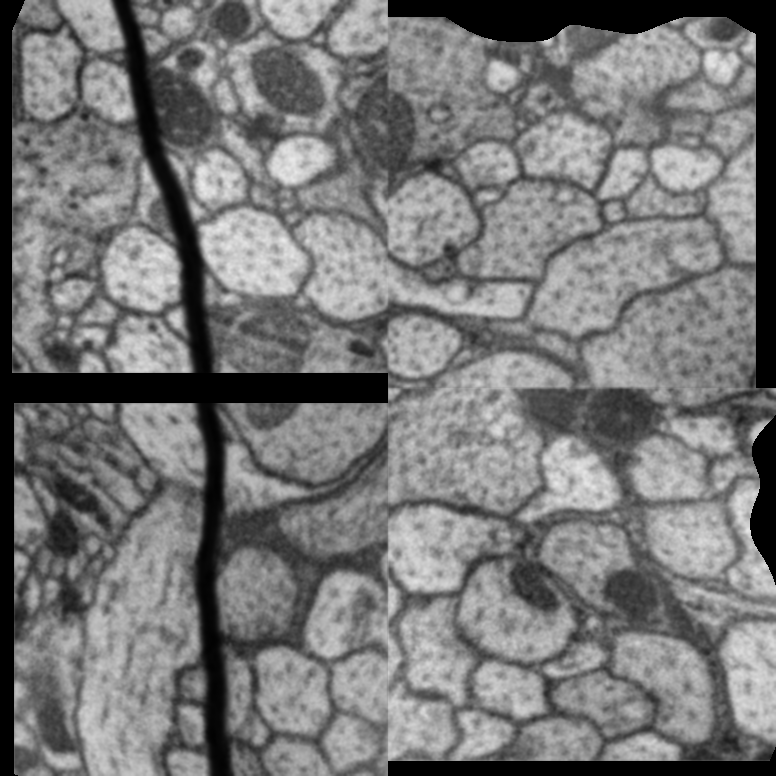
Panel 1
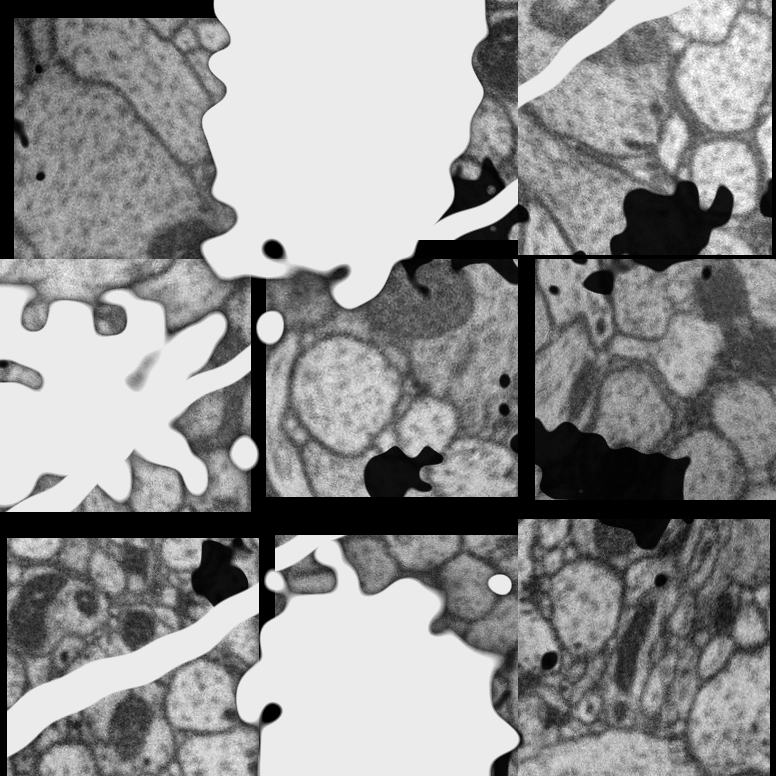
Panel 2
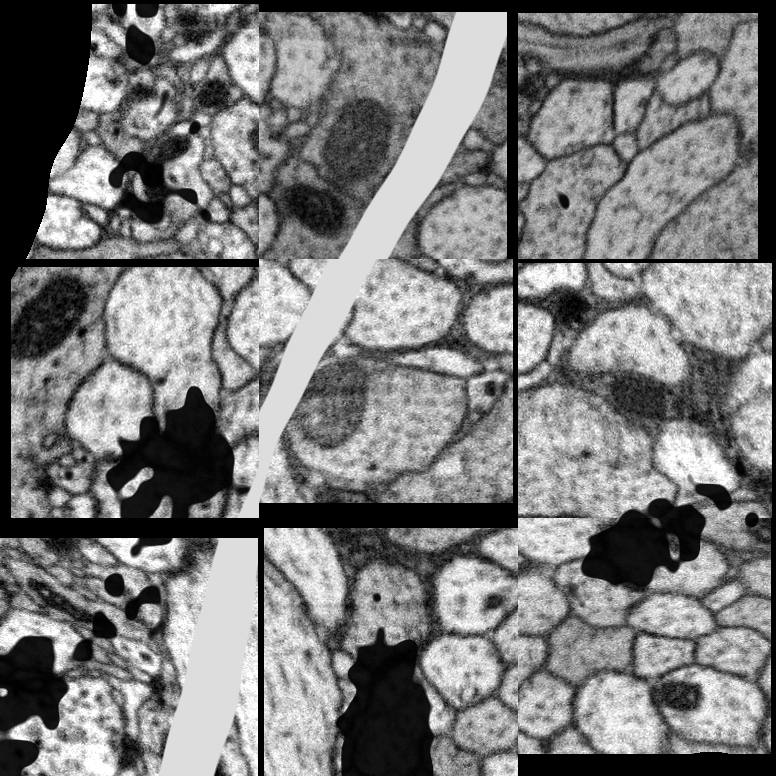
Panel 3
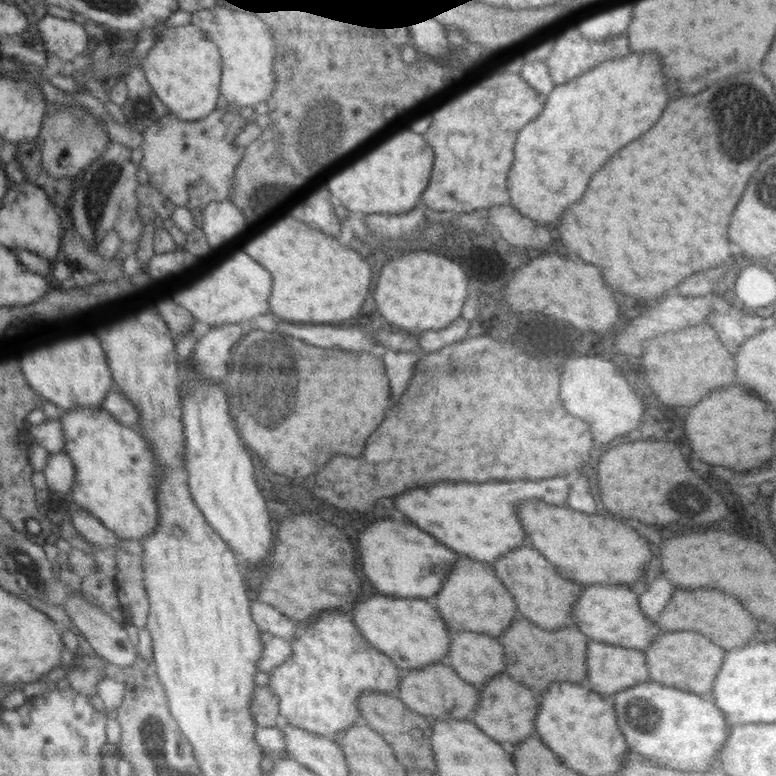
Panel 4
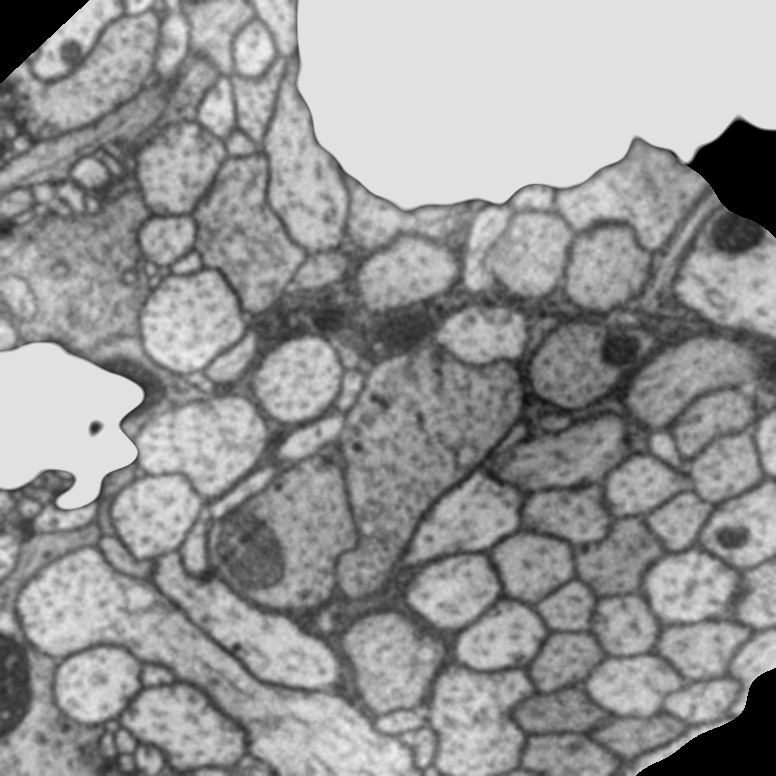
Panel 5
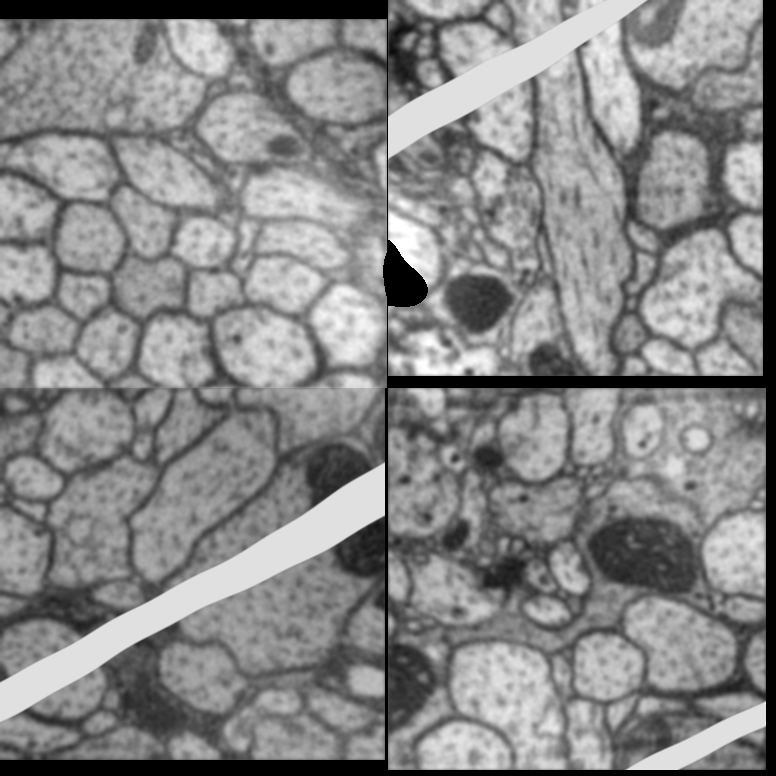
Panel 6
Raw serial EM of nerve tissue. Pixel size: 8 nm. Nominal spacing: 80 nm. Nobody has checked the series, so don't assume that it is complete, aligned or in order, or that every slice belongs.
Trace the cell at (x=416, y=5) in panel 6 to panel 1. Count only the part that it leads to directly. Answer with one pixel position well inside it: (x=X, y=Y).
(x=142, y=268)

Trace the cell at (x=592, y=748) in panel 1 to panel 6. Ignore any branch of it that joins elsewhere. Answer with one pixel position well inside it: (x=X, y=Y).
(x=285, y=283)

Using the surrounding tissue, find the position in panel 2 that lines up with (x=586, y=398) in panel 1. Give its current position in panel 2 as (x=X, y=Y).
(x=748, y=323)

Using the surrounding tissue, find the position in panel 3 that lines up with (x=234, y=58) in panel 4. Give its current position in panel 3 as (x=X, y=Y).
(x=286, y=55)

